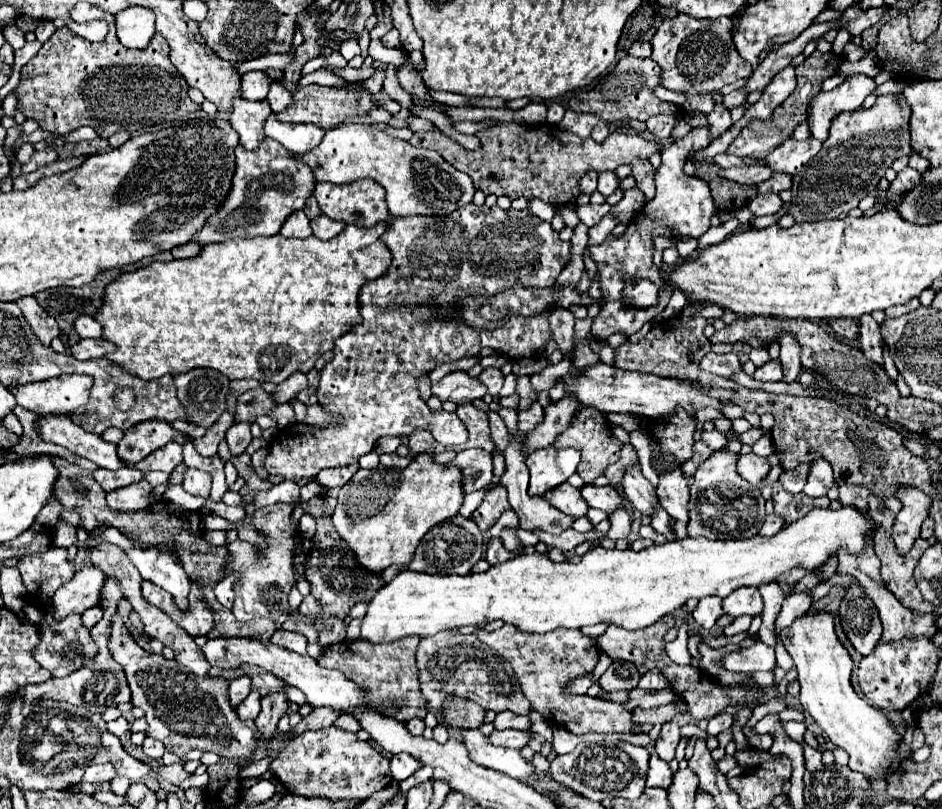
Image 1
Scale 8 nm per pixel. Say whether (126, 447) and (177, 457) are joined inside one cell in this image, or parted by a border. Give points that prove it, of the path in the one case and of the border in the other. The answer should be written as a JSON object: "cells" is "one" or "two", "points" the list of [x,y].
{"cells":"two","points":[[135,467],[137,462],[147,458],[149,454],[159,450],[160,447],[166,446],[169,442],[176,442],[182,445]]}

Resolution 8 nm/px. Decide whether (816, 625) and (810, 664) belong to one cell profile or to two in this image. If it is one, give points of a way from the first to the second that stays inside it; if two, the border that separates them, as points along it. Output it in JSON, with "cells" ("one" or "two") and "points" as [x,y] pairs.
{"cells":"one","points":[[819,646]]}

